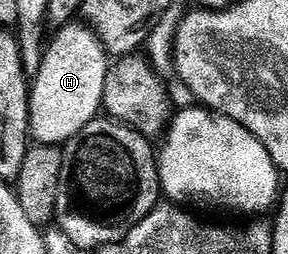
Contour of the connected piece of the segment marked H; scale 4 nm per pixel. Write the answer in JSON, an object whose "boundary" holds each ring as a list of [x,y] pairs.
{"boundary":[[[82,23],[64,24],[54,35],[51,45],[50,40],[46,45],[47,53],[39,64],[39,73],[36,76],[34,73],[29,84],[29,136],[36,145],[62,146],[82,132],[86,124],[92,124],[97,119],[109,67],[109,56],[103,44]]]}

